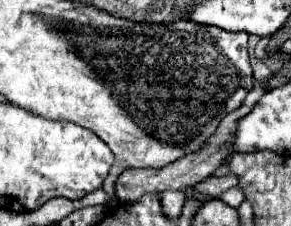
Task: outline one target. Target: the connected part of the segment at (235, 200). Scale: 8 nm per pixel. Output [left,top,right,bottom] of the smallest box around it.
[219,186,244,208]

